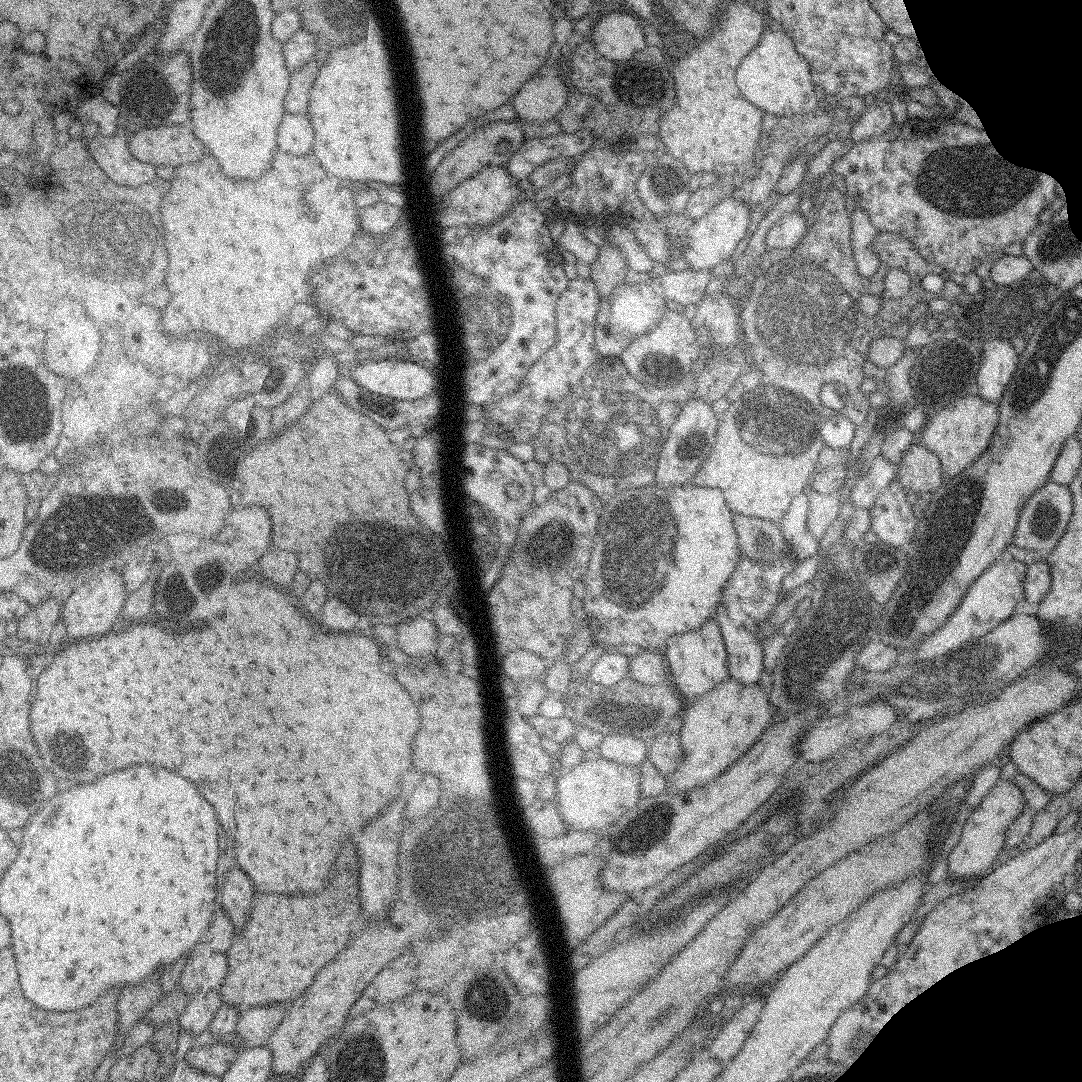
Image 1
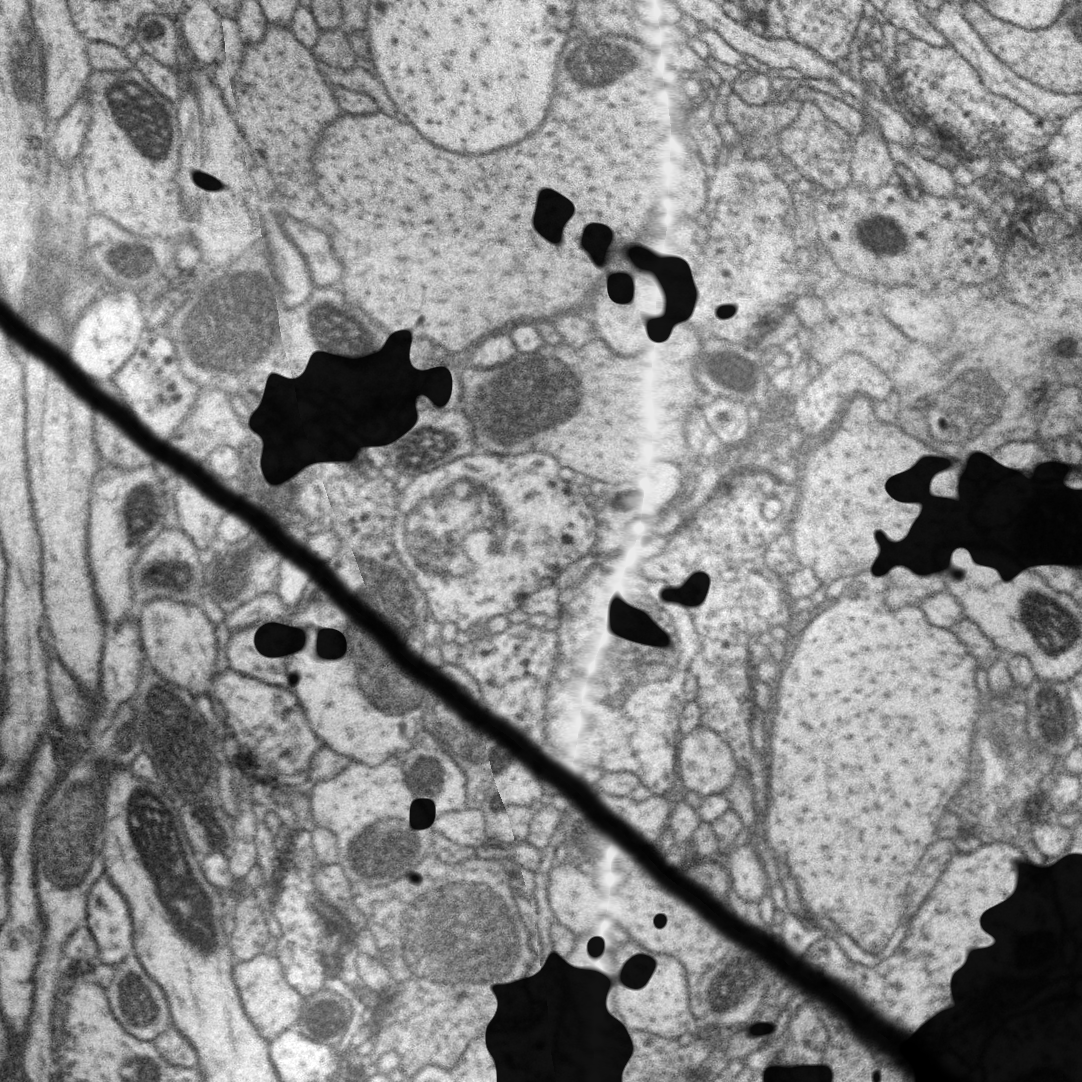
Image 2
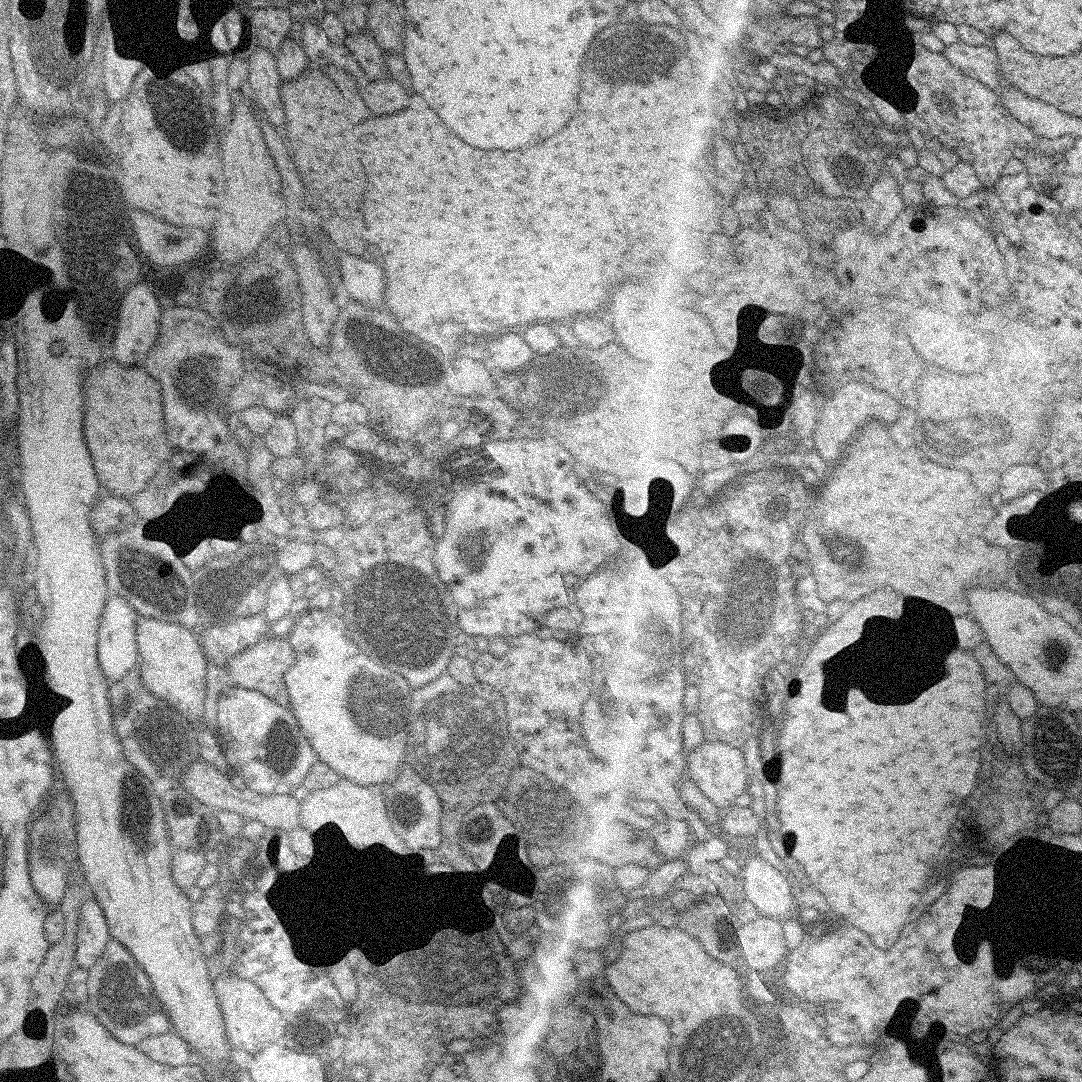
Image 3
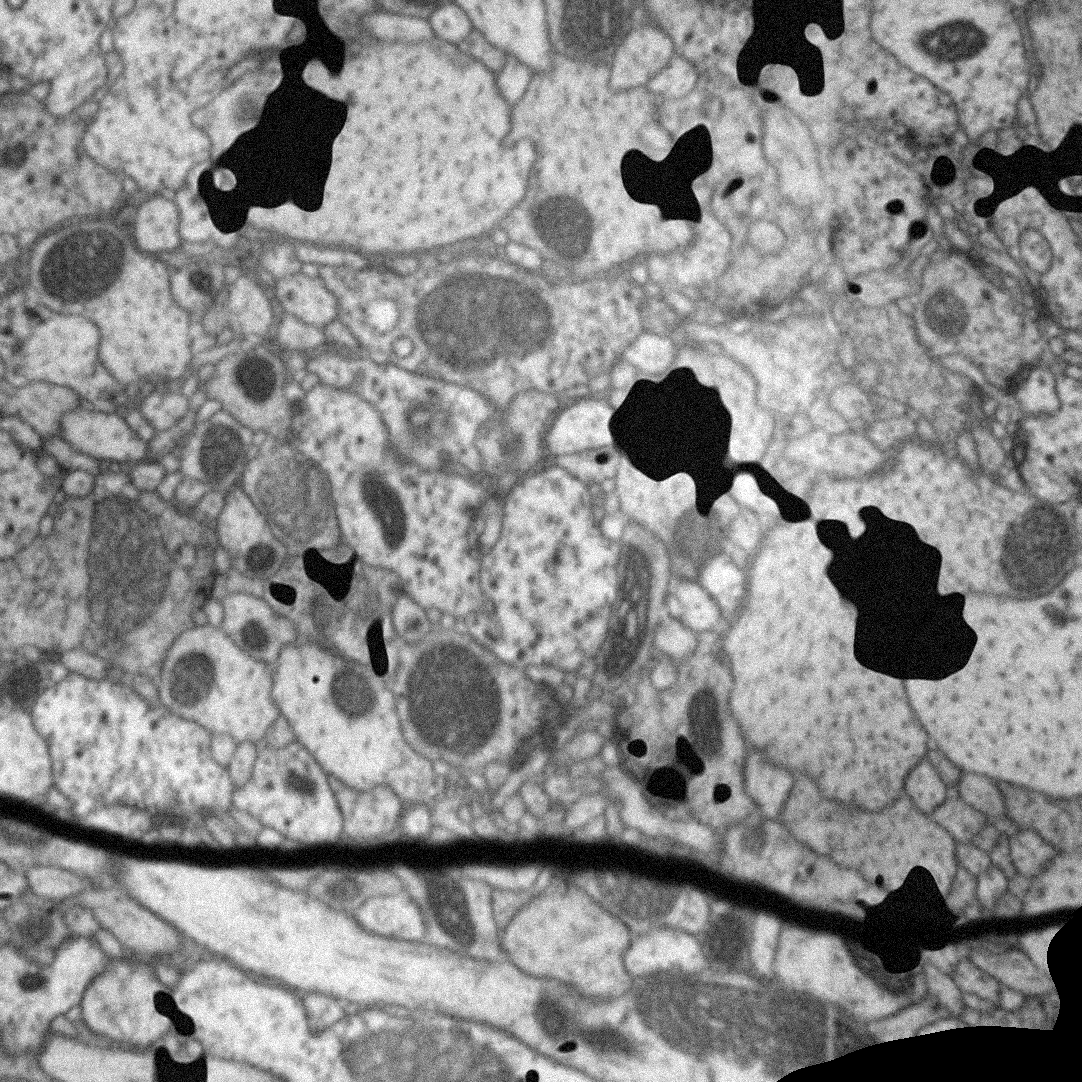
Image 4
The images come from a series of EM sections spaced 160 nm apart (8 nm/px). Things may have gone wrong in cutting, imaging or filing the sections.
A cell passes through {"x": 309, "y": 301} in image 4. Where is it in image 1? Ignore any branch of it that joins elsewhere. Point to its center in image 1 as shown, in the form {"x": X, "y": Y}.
{"x": 485, "y": 199}

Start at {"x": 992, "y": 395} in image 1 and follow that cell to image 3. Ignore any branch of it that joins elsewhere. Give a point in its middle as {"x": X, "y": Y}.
{"x": 292, "y": 1078}

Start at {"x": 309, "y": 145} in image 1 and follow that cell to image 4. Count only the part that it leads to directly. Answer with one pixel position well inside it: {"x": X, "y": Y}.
{"x": 512, "y": 80}

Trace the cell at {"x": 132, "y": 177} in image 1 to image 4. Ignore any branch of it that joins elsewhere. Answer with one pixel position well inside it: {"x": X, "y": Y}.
{"x": 676, "y": 79}

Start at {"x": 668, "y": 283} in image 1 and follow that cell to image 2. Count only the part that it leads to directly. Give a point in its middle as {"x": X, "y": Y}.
{"x": 543, "y": 824}

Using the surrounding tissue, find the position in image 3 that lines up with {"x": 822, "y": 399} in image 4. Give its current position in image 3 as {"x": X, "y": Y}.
{"x": 748, "y": 272}

